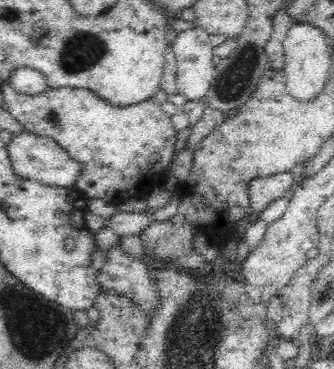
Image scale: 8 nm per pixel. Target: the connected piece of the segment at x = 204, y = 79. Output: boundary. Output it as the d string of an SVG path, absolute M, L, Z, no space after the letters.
M196 26L179 32L172 50L176 57L176 94L188 101L200 101L206 94L215 76L210 33Z

